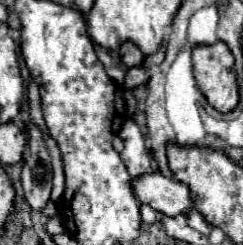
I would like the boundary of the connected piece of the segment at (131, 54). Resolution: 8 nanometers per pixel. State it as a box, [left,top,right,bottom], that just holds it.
[119,42,143,68]

